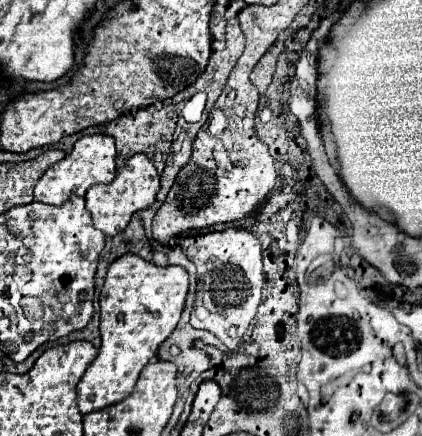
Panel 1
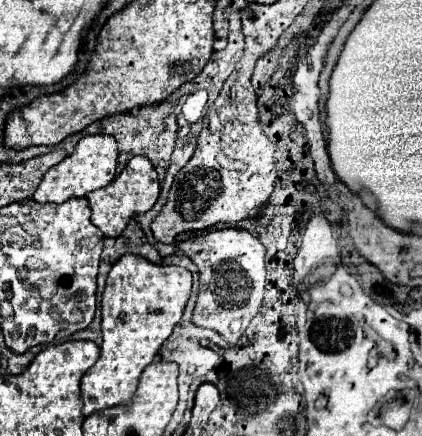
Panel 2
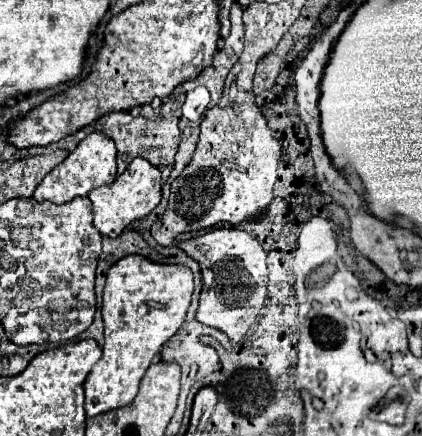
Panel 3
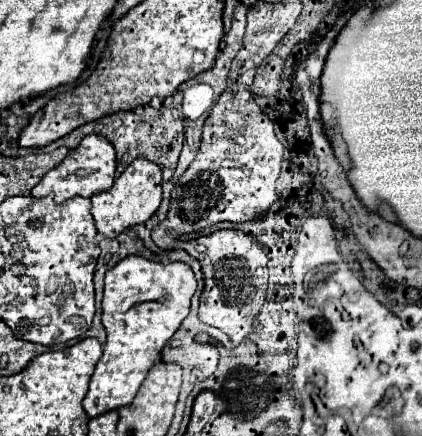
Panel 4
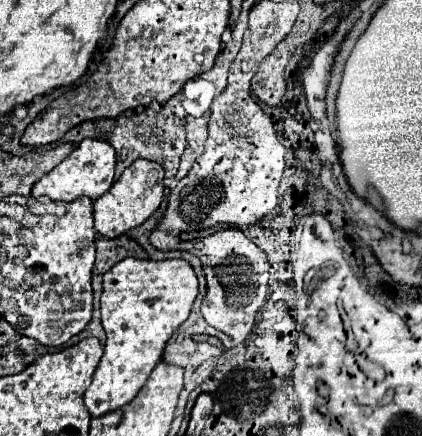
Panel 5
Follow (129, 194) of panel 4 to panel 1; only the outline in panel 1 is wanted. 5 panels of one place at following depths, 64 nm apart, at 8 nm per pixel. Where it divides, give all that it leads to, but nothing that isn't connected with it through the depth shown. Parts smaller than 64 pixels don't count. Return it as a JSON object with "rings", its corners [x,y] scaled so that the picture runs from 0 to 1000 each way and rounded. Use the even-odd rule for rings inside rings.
{"rings":[[[322,353],[280,390],[275,408],[261,422],[223,422],[204,440],[204,477],[218,491],[223,518],[232,528],[242,528],[251,541],[275,541],[303,518],[318,486],[351,477],[370,459],[374,436],[379,436],[379,404],[365,376],[346,353]]]}

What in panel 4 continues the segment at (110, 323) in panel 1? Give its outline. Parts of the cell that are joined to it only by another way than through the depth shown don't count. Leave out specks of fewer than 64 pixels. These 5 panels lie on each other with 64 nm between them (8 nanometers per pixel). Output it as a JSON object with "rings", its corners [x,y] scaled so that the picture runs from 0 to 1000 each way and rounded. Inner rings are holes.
{"rings":[[[303,587],[251,624],[242,739],[256,780],[199,913],[199,940],[213,959],[299,931],[318,917],[336,872],[365,839],[389,789],[445,725],[450,683],[460,670],[460,624],[445,606],[431,601],[379,606],[336,587]]]}

